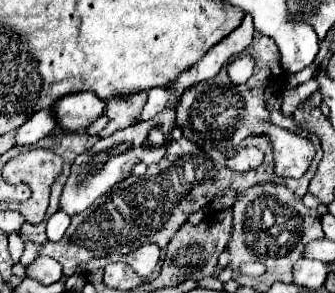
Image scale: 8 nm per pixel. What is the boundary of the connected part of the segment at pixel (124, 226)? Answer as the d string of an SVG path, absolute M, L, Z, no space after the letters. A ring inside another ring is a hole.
M185 137L179 141L171 141L167 147L165 157L157 165L149 165L147 173L141 177L131 175L129 179L121 181L109 195L103 195L93 203L93 207L85 209L83 213L71 217L71 225L67 233L61 239L61 245L57 243L44 243L45 245L25 245L21 263L27 267L31 265L37 257L53 257L63 265L63 275L69 277L73 273L85 273L87 261L93 257L103 257L103 251L107 255L111 253L131 253L139 249L141 245L155 243L161 247L161 259L165 255L165 245L169 239L181 229L183 223L187 223L189 215L195 213L197 209L203 209L211 205L211 201L225 191L233 189L237 195L247 191L253 185L271 181L277 185L289 187L297 197L303 197L307 193L307 185L311 175L301 177L299 181L293 179L281 179L273 175L273 147L267 137L261 139L261 149L265 151L265 161L251 171L239 173L239 171L217 171L215 167L205 167L205 155L199 155L197 145L189 143ZM57 251L61 255L57 255Z

